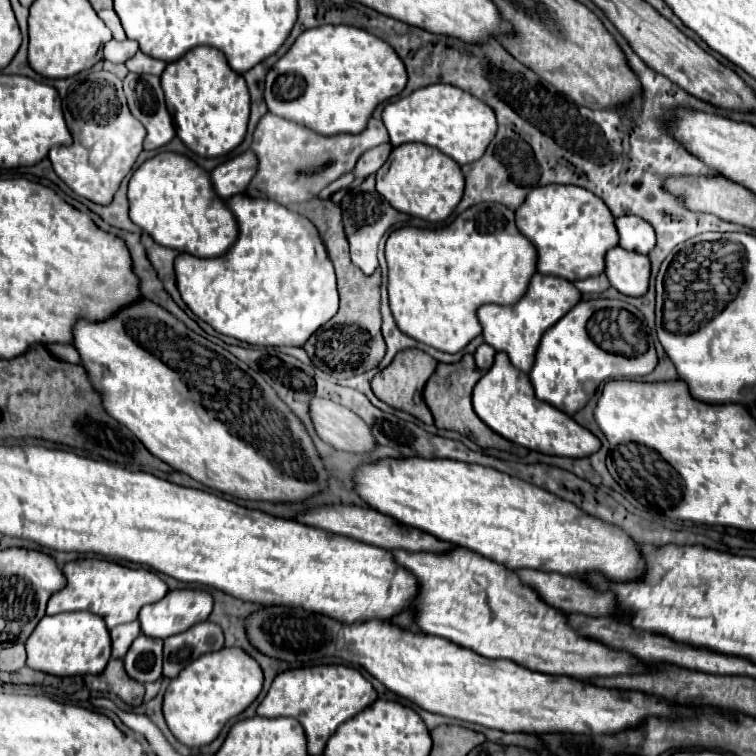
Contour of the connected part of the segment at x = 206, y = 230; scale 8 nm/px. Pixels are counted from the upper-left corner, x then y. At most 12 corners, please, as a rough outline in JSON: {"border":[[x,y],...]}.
{"border":[[180,153],[144,161],[130,219],[164,247],[220,257],[238,223]]}

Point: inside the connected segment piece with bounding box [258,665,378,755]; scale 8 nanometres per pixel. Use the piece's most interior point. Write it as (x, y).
(321, 698)

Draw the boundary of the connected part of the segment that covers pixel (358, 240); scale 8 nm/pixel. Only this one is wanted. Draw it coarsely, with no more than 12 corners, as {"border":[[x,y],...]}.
{"border":[[374,175],[342,199],[352,263],[366,275],[394,223],[408,221],[374,189]]}

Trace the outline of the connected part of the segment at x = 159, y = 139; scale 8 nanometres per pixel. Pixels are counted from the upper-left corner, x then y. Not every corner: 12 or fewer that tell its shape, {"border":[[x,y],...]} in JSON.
{"border":[[128,73],[124,93],[146,127],[144,149],[176,135],[160,77]]}

